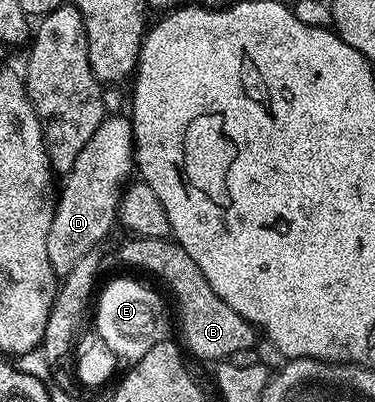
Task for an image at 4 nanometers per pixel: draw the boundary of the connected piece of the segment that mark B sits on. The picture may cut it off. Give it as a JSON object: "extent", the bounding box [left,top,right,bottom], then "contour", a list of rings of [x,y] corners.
{"extent":[118,236,260,362],"contour":[[[140,236],[129,238],[118,248],[118,256],[130,268],[143,268],[154,276],[159,276],[170,287],[174,300],[178,303],[178,320],[182,323],[182,340],[185,351],[190,352],[198,360],[214,360],[213,362],[229,361],[236,350],[248,350],[255,347],[260,340],[260,333],[254,325],[248,323],[200,274],[200,266],[192,262],[188,250],[184,250],[173,238],[161,240]]]}

